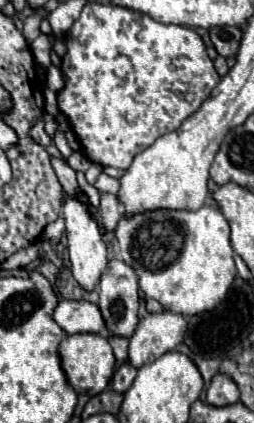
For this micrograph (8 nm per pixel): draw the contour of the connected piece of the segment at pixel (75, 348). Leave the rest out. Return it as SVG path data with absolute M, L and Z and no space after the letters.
M79 333L79 335L67 335L59 345L61 363L65 369L65 375L69 379L69 385L77 393L87 393L89 397L99 395L107 389L109 381L115 373L115 355L109 345L109 341L95 333Z

